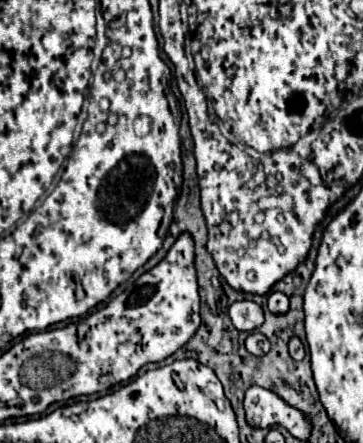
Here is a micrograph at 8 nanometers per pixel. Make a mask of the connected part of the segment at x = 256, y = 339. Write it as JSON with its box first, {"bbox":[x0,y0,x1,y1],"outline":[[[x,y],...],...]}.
{"bbox":[246,332,270,356],"outline":[[[250,332],[246,338],[246,350],[254,356],[264,356],[270,350],[270,342],[260,332]]]}

